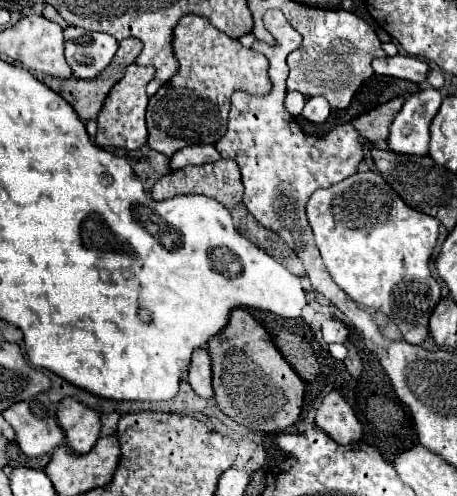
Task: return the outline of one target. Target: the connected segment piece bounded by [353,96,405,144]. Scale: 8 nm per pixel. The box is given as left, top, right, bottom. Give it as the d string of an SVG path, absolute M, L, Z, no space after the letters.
M397 96L397 98L393 98L393 100L389 100L389 102L381 104L381 106L377 106L375 110L371 110L371 112L355 118L353 120L355 130L365 140L369 140L373 144L385 142L389 138L389 126L395 120L397 112L401 110L403 102L405 102L405 98L403 96Z

